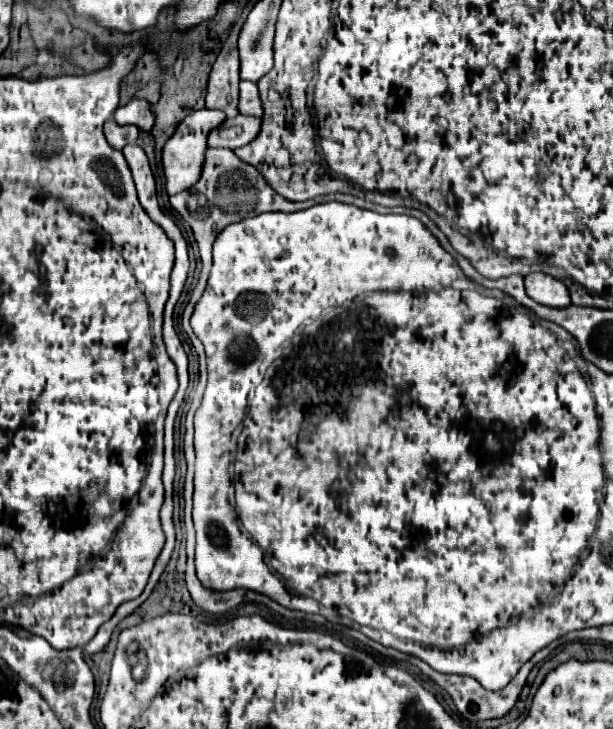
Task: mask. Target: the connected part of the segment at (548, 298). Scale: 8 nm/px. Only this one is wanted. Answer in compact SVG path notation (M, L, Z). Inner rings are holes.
M528 273L524 277L526 293L534 301L548 305L548 307L568 307L570 295L562 281L546 275L546 273Z

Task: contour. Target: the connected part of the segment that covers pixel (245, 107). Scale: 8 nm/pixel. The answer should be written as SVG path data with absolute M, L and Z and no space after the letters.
M240 81L240 101L238 101L238 111L242 115L252 115L252 117L262 117L262 105L258 97L258 87L252 81Z

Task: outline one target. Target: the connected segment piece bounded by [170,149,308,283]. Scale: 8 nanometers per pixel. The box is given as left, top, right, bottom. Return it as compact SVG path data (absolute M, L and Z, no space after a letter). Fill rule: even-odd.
M208 149L204 155L202 175L200 175L198 183L192 185L190 189L170 197L170 205L190 223L190 227L194 231L194 239L198 243L200 257L202 257L200 283L204 283L204 279L208 277L210 265L212 265L212 243L214 243L216 235L228 223L242 221L242 219L258 215L262 211L300 211L300 209L308 207L308 203L282 201L282 197L274 197L274 193L268 191L266 187L268 185L264 185L264 179L260 177L260 173L256 173L256 169L252 169L252 165L244 165L244 161L240 161L230 149Z

